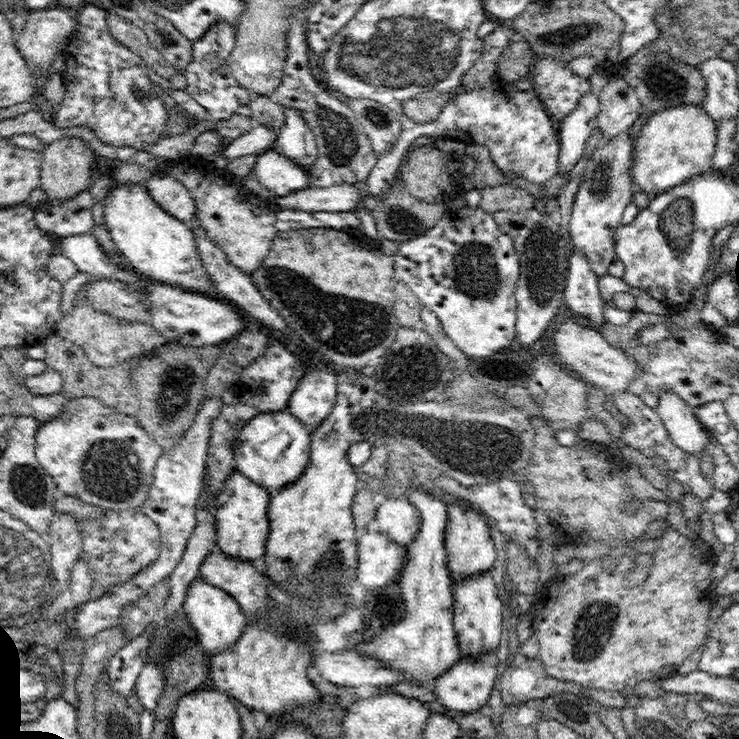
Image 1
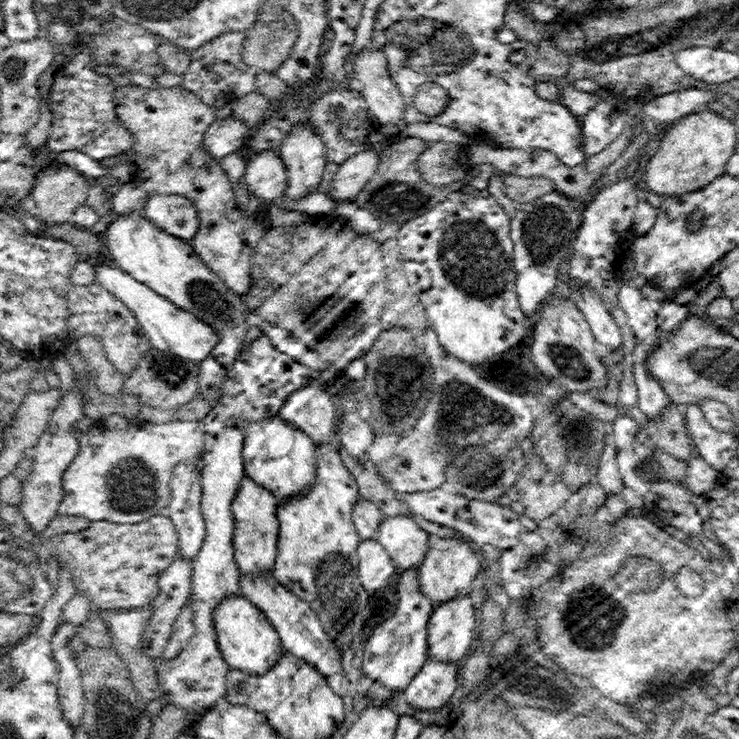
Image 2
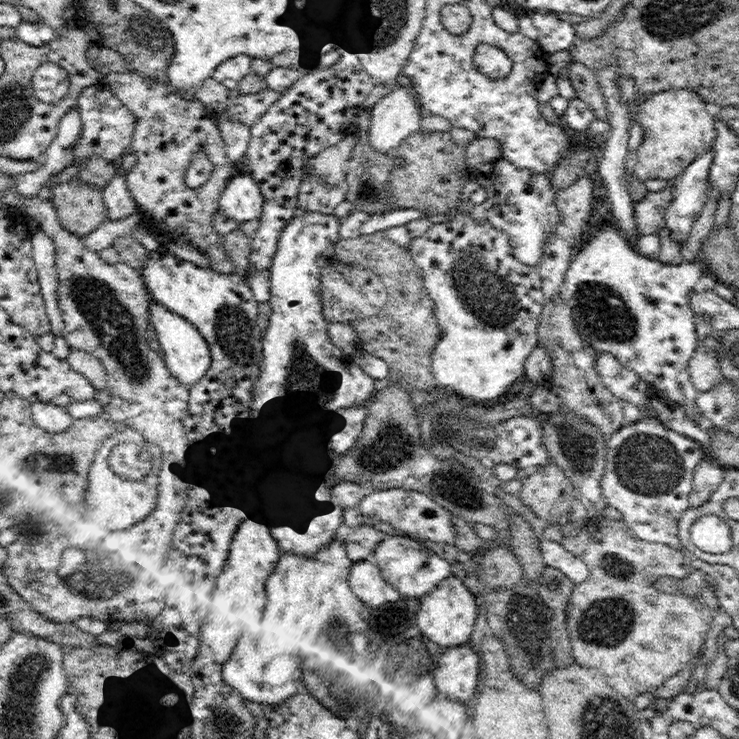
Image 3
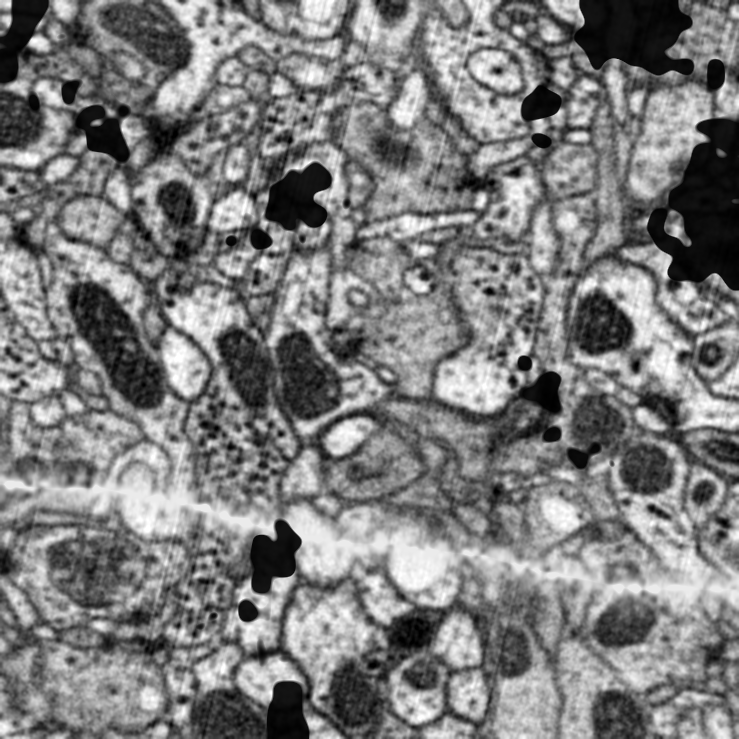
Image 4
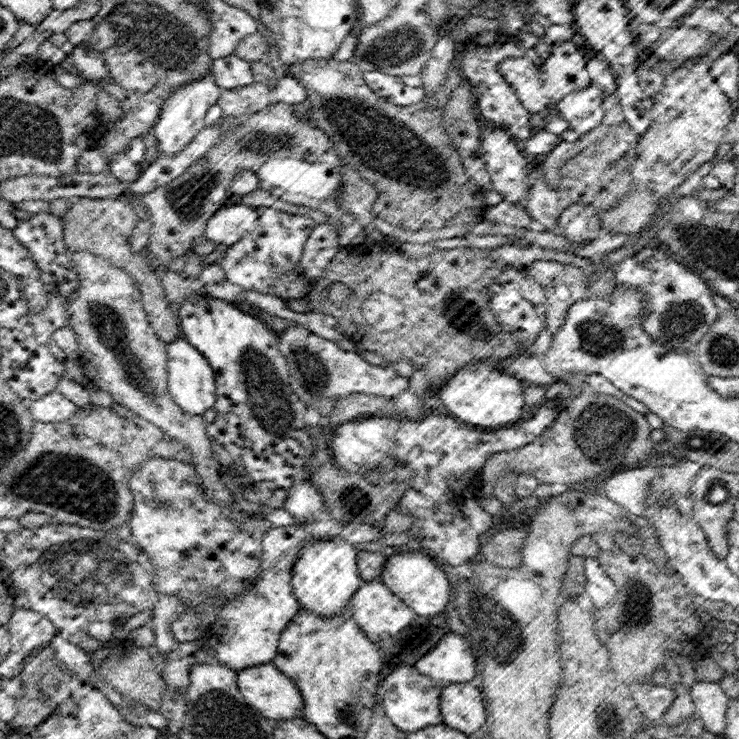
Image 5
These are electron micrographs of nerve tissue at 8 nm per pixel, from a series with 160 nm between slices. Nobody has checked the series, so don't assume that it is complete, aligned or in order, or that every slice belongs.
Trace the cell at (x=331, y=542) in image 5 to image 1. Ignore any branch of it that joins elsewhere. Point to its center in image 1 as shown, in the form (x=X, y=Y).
(x=273, y=448)

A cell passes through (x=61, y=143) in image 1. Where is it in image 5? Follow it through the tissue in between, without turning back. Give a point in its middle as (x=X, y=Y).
(x=103, y=226)

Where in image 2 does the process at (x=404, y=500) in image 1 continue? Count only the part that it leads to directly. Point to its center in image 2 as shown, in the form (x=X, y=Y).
(x=406, y=544)

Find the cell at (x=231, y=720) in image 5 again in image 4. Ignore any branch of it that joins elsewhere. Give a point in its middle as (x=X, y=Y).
(x=231, y=732)

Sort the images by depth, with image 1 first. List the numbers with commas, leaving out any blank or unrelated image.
1, 2, 3, 4, 5

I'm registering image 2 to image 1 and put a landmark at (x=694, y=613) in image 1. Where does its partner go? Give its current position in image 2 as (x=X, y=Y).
(x=712, y=612)

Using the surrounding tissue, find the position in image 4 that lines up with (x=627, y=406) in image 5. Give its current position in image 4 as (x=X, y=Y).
(x=621, y=405)

